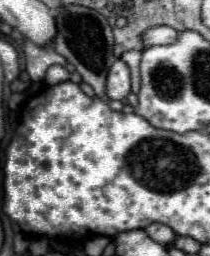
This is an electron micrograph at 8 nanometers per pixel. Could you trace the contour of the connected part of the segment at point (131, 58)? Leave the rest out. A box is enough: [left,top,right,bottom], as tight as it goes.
[121,51,142,94]

